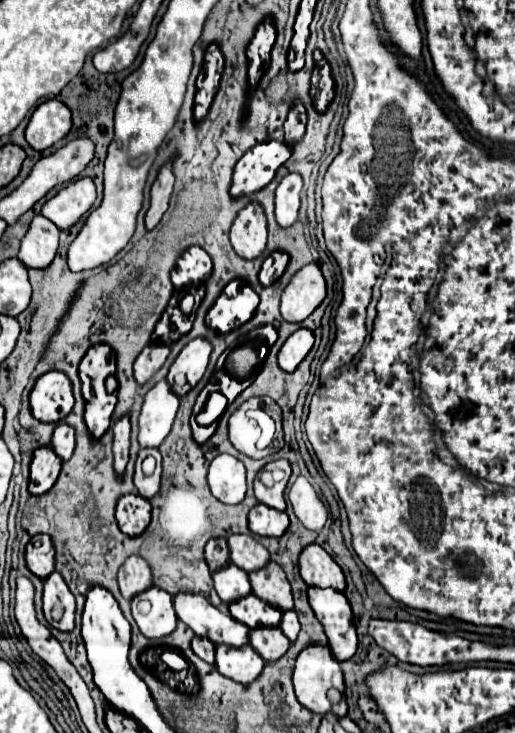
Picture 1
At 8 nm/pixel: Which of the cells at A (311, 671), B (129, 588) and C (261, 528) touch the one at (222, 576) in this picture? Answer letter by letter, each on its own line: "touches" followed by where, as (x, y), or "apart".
A: apart
B: apart
C: apart

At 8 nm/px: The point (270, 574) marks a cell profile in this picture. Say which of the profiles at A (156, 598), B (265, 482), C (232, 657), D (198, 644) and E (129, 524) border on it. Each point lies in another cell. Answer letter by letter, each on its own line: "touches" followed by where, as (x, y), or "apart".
A: apart
B: apart
C: apart
D: apart
E: apart

